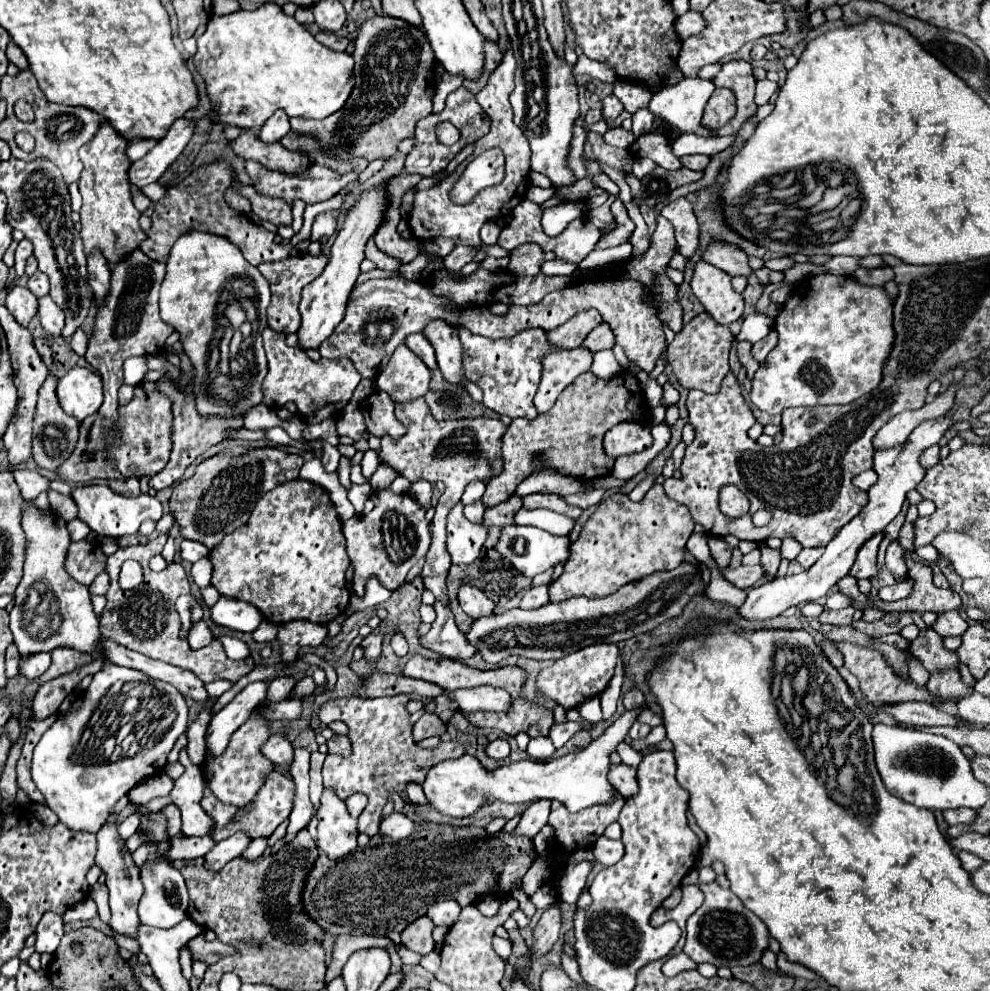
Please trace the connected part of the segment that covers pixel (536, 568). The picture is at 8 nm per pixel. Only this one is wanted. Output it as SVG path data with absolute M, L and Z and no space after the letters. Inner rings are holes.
M503 526L501 536L497 542L497 552L507 558L515 570L523 576L533 578L551 566L565 562L569 558L569 538L567 536L553 536L535 526ZM523 540L523 554L513 552L513 544Z

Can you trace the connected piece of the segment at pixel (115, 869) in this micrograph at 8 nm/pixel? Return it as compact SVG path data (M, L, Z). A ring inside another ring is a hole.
M105 822L99 828L97 834L97 854L95 854L95 864L103 870L107 876L107 888L109 888L109 906L111 906L111 922L109 926L125 936L133 936L137 926L139 926L139 916L137 916L137 906L141 900L141 890L143 882L139 876L139 868L133 862L133 856L129 848L125 846L125 840L117 832L117 822Z

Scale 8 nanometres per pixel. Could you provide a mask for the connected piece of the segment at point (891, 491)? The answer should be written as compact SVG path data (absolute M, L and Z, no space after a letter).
M947 412L939 420L927 420L927 422L919 424L909 434L909 438L907 438L907 442L903 446L875 452L873 470L877 472L879 480L869 488L869 504L861 510L861 514L857 514L849 524L845 524L839 530L839 534L825 546L823 556L809 570L805 570L801 574L795 574L795 576L777 576L777 578L765 582L765 584L759 584L759 586L751 588L749 594L747 594L747 600L745 600L745 604L741 606L739 612L743 616L747 616L747 618L771 618L771 616L779 616L789 606L797 606L801 602L811 602L811 600L817 600L821 596L827 596L827 592L845 574L849 574L859 546L867 538L871 538L871 534L885 530L885 526L901 512L901 506L905 502L905 494L909 490L913 490L919 484L919 478L923 478L923 474L925 474L925 468L919 466L921 450L937 444L951 424L953 424L951 412Z

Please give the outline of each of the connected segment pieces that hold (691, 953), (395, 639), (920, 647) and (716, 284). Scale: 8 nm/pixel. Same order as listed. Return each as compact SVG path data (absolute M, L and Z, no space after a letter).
M717 882L699 884L699 888L703 890L705 900L699 906L699 910L687 920L687 940L685 940L683 952L693 962L697 962L697 964L699 962L709 962L709 964L713 964L717 968L719 966L727 966L727 968L733 968L733 966L749 966L751 962L759 962L763 950L769 944L769 930L767 930L765 922L759 916L755 916L751 910L747 910L743 906L743 902L731 890L723 890Z
M393 632L391 634L391 646L393 646L393 650L399 658L403 658L407 654L407 640L405 640L403 632Z
M925 628L919 632L919 636L911 642L911 654L921 660L921 664L931 672L943 672L949 668L959 670L959 658L955 658L955 652L945 650L941 644L941 636L933 628Z
M703 260L695 264L691 290L719 324L727 326L743 316L743 296L731 288L731 276Z

